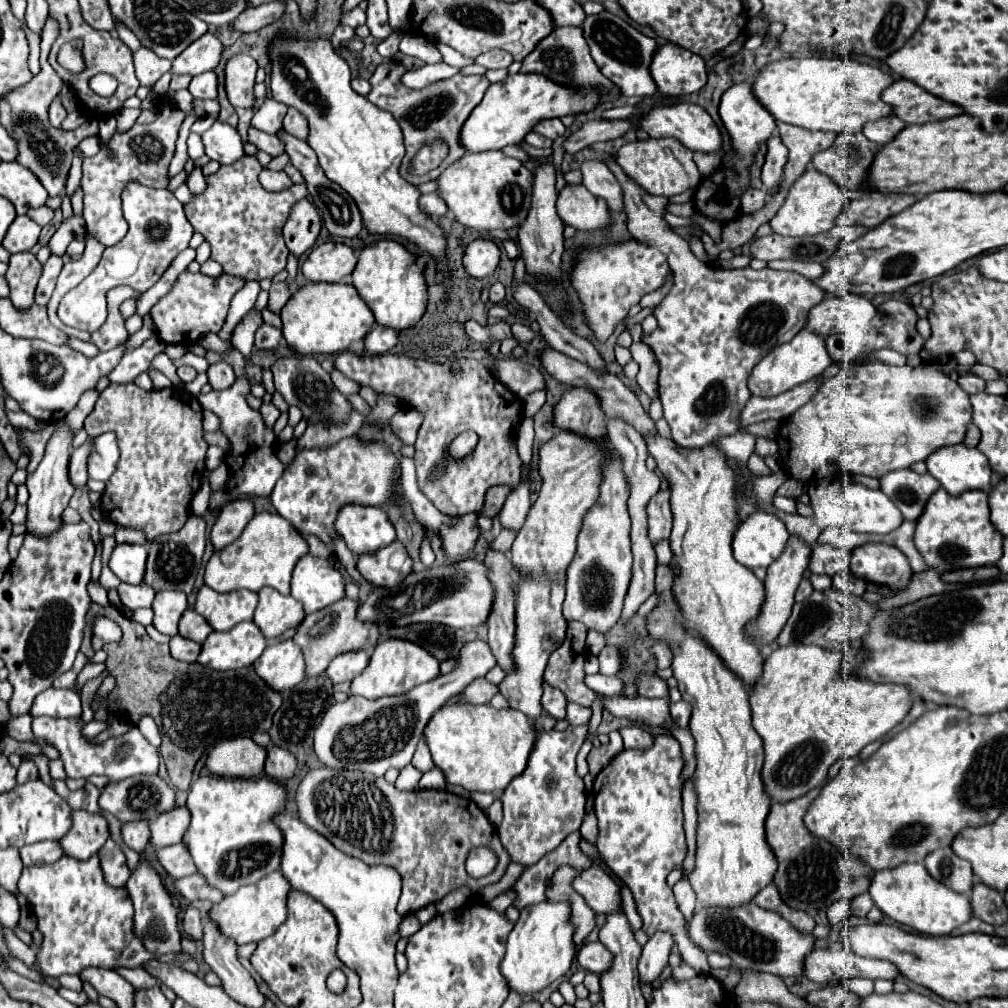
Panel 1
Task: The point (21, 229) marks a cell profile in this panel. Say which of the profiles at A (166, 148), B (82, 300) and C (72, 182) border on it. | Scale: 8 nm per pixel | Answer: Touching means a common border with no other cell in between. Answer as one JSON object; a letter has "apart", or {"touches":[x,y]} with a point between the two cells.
{"A":"apart","B":"apart","C":"apart"}

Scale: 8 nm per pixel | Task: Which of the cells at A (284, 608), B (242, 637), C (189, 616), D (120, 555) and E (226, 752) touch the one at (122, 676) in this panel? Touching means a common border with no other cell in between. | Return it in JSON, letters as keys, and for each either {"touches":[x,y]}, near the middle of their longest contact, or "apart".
{"A":"apart","B":{"touches":[221,670]},"C":"apart","D":"apart","E":{"touches":[229,738]}}

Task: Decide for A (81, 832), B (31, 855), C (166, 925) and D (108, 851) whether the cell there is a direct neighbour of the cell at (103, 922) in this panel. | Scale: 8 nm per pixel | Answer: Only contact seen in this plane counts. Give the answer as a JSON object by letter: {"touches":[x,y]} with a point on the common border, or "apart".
{"A":{"touches":[78,859]},"B":{"touches":[44,863]},"C":{"touches":[138,937]},"D":{"touches":[103,875]}}

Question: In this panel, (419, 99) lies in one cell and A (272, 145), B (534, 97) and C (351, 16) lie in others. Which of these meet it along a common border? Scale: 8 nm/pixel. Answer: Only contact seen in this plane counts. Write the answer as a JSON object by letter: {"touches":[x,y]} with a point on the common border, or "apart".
{"A":"apart","B":{"touches":[468,117]},"C":"apart"}

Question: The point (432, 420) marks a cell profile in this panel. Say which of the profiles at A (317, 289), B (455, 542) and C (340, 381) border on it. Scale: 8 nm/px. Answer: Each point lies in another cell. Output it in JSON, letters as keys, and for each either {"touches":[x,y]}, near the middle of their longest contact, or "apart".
{"A":{"touches":[343,351]},"B":{"touches":[466,512]},"C":{"touches":[347,376]}}

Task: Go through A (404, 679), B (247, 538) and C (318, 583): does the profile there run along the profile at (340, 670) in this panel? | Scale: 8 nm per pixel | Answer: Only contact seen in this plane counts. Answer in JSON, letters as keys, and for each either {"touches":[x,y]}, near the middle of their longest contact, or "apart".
{"A":{"touches":[363,668]},"B":"apart","C":"apart"}

